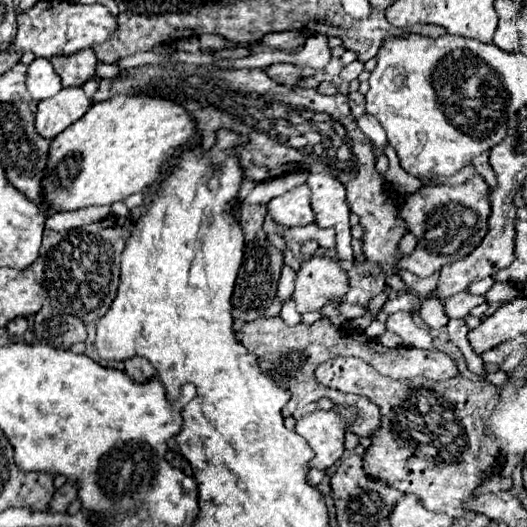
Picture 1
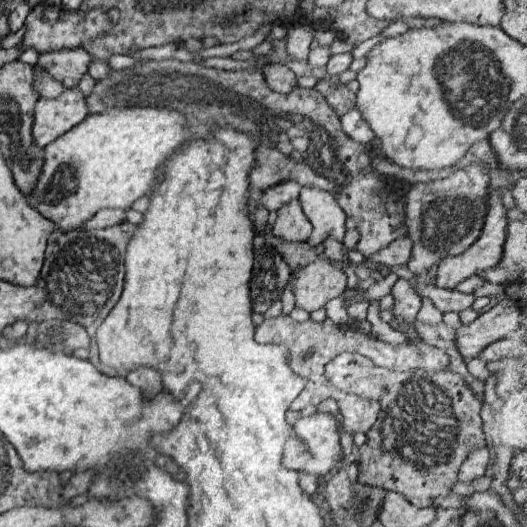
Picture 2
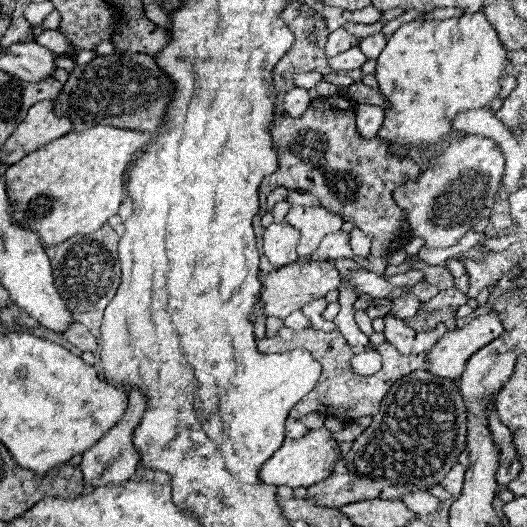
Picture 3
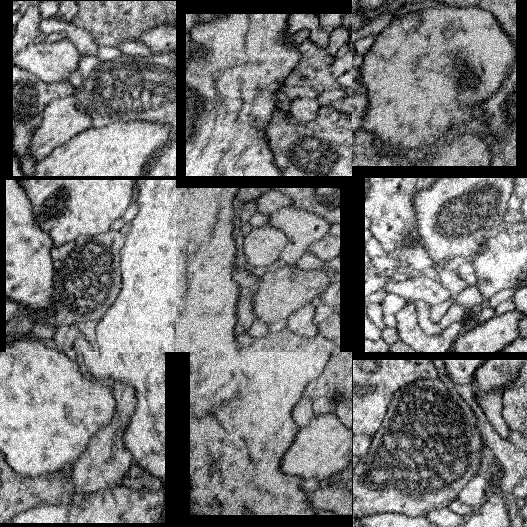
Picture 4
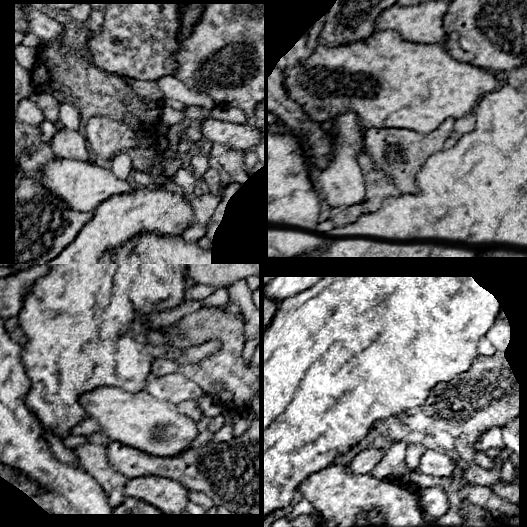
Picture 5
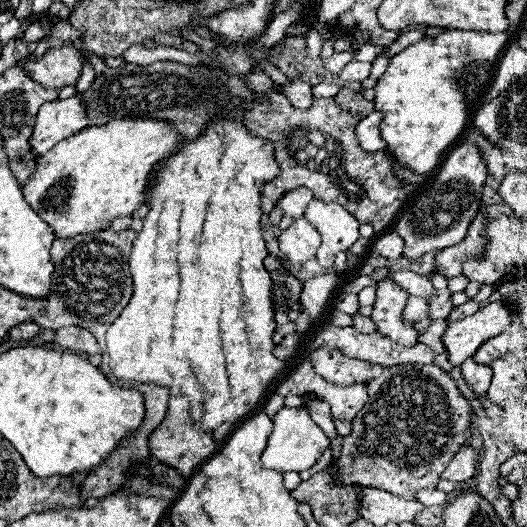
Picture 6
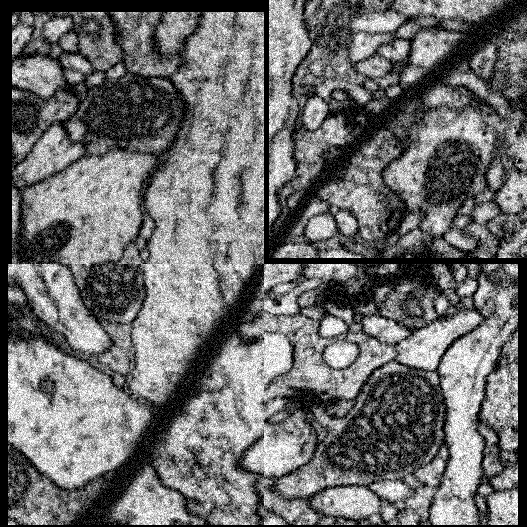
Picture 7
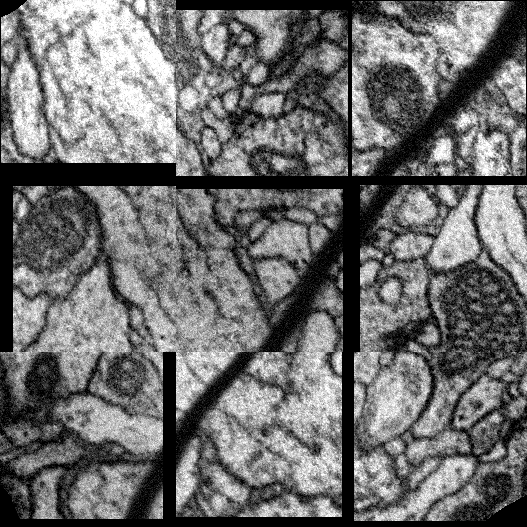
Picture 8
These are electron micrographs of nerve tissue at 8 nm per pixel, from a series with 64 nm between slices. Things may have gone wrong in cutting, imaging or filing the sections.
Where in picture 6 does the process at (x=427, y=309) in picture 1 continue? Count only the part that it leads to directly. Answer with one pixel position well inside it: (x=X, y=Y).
(x=416, y=310)

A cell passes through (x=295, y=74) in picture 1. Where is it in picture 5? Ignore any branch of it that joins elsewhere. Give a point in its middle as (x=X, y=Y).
(x=363, y=463)

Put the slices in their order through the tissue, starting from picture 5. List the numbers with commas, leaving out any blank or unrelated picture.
5, 8, 7, 3, 4, 6, 2, 1

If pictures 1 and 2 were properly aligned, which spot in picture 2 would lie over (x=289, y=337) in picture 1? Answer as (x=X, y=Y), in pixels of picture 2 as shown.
(x=300, y=331)

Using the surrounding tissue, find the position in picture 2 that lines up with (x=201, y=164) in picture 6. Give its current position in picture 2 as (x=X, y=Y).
(x=196, y=160)

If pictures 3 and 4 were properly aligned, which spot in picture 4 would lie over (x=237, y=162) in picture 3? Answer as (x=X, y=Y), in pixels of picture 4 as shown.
(x=240, y=170)

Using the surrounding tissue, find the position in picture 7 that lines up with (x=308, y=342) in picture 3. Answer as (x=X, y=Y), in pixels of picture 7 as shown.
(x=282, y=325)

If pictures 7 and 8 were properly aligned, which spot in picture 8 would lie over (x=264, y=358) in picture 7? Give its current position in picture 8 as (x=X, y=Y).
(x=319, y=337)

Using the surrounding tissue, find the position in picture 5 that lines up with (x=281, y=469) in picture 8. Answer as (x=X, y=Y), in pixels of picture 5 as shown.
(x=50, y=338)

